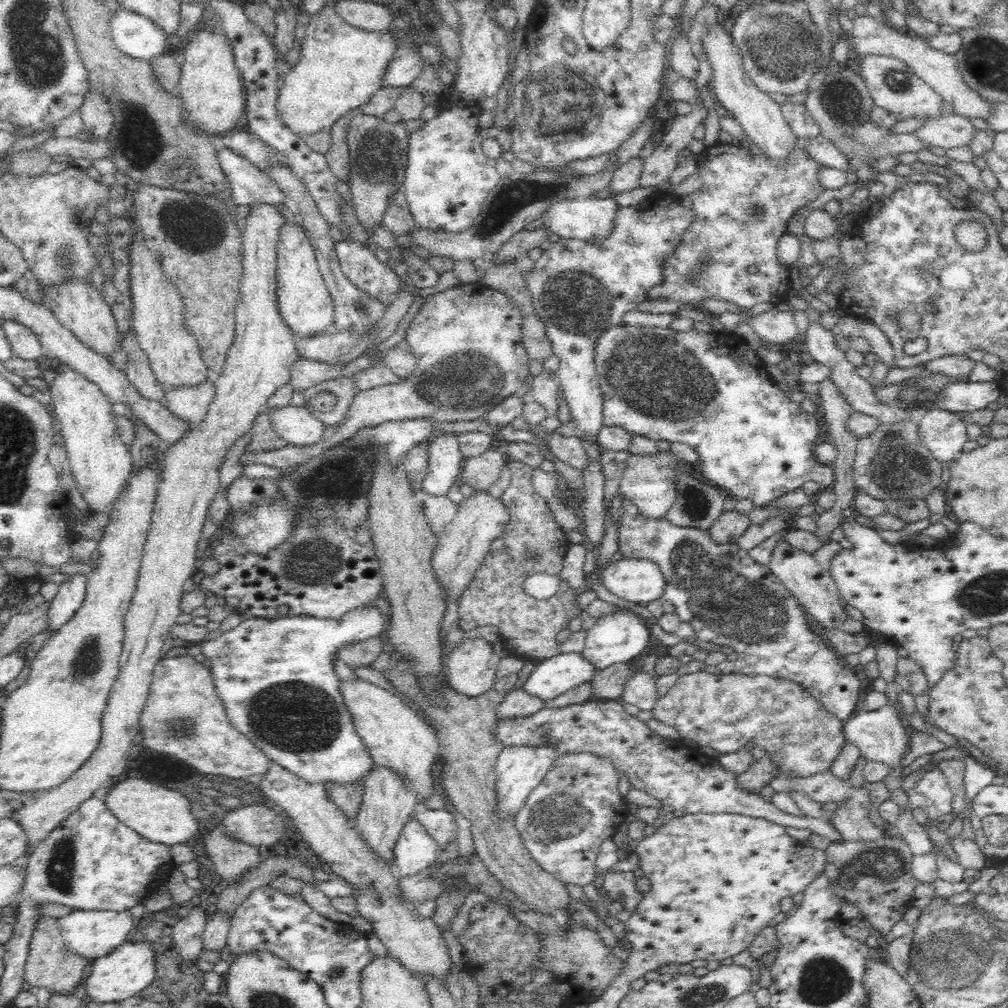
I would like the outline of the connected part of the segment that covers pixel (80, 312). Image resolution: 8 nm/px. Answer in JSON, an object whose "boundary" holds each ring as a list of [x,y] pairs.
{"boundary":[[[66,280],[66,282],[46,287],[43,292],[43,305],[49,308],[60,324],[72,332],[88,349],[110,360],[116,351],[120,350],[116,321],[110,305],[103,299],[98,291],[88,280]]]}

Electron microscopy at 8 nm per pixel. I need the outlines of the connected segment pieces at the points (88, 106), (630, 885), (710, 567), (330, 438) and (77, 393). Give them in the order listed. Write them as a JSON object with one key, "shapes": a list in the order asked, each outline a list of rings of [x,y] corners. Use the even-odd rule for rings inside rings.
{"shapes":[[[[89,90],[79,111],[84,130],[94,135],[96,140],[108,136],[114,126],[114,119],[107,100],[100,93]]],[[[608,871],[604,875],[602,882],[603,890],[607,892],[612,900],[621,898],[623,908],[634,912],[636,906],[640,904],[643,894],[636,889],[637,879],[632,871]]],[[[623,497],[621,513],[622,516],[617,524],[617,531],[619,550],[622,552],[623,558],[651,560],[659,566],[664,580],[666,581],[663,597],[666,601],[675,606],[675,613],[679,616],[679,619],[682,620],[682,622],[690,623],[693,626],[696,639],[712,641],[712,644],[715,644],[715,646],[728,646],[728,648],[733,648],[737,654],[737,661],[735,662],[734,669],[735,673],[749,676],[763,675],[792,681],[800,685],[806,693],[810,694],[810,697],[814,697],[814,699],[816,699],[816,701],[818,701],[818,703],[820,703],[820,705],[835,718],[838,718],[842,722],[846,722],[846,720],[852,718],[852,714],[857,712],[856,705],[860,694],[861,685],[859,673],[850,665],[846,664],[841,658],[836,656],[836,654],[832,652],[832,648],[825,642],[824,638],[812,631],[812,628],[810,628],[810,624],[808,623],[810,617],[809,614],[802,608],[802,606],[800,606],[800,603],[797,602],[794,595],[776,578],[776,575],[770,571],[769,566],[756,563],[756,561],[752,560],[752,557],[750,557],[750,553],[746,550],[742,550],[737,543],[716,543],[716,541],[712,540],[712,537],[706,530],[674,526],[674,524],[664,517],[659,519],[644,517],[644,515],[638,510],[638,507],[626,497]]],[[[481,282],[460,284],[452,289],[429,295],[420,307],[418,314],[409,324],[405,340],[416,357],[417,363],[414,372],[401,382],[372,387],[360,391],[354,396],[354,400],[348,406],[348,412],[344,420],[336,426],[325,426],[320,442],[310,446],[290,446],[271,450],[268,452],[254,453],[245,451],[240,456],[240,462],[246,464],[264,464],[276,471],[286,471],[306,462],[312,456],[318,456],[324,450],[330,450],[332,446],[338,446],[345,439],[352,438],[362,428],[378,426],[378,424],[390,421],[403,421],[423,419],[430,417],[436,422],[461,422],[462,420],[479,420],[480,416],[487,416],[494,406],[501,403],[507,396],[514,393],[523,394],[525,390],[525,378],[528,371],[528,354],[522,343],[522,327],[520,311],[507,294],[490,289]],[[414,390],[420,398],[426,402],[414,400]]],[[[59,364],[52,375],[48,379],[48,392],[53,402],[51,411],[60,423],[68,465],[78,492],[84,497],[87,510],[109,514],[133,472],[133,460],[129,447],[119,437],[112,403],[94,381],[68,365]]]]}

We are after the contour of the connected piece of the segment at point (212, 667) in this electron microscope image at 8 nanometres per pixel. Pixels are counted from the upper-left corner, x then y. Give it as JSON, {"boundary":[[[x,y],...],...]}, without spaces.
{"boundary":[[[368,605],[367,607],[355,608],[353,611],[347,612],[344,616],[337,619],[322,619],[306,615],[284,616],[284,618],[272,621],[266,619],[248,619],[242,621],[235,628],[220,634],[217,638],[200,643],[201,652],[206,658],[205,664],[214,679],[218,697],[222,700],[226,708],[230,725],[242,735],[248,737],[257,748],[260,748],[265,753],[265,756],[272,763],[278,764],[281,768],[296,774],[298,777],[302,777],[302,780],[306,781],[306,783],[323,785],[326,783],[342,783],[345,785],[346,783],[355,783],[356,781],[363,782],[365,776],[374,770],[375,765],[372,757],[370,757],[370,753],[364,747],[362,739],[356,734],[352,715],[346,709],[346,703],[344,703],[344,697],[342,697],[342,691],[340,691],[341,680],[334,670],[334,660],[336,660],[336,656],[339,656],[339,648],[341,646],[362,642],[373,636],[378,636],[384,630],[385,618],[386,616],[382,614],[378,606]]]}

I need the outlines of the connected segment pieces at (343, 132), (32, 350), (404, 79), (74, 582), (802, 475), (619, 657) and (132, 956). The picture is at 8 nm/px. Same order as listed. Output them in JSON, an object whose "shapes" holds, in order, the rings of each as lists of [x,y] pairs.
{"shapes":[[[[350,110],[350,112],[347,112],[342,118],[334,122],[331,126],[330,150],[326,154],[323,154],[334,176],[346,183],[348,183],[348,174],[350,174],[347,132],[350,120],[355,115],[356,112]]],[[[12,320],[3,321],[2,328],[12,348],[12,356],[22,360],[41,359],[42,346],[30,328]]],[[[415,49],[396,57],[383,72],[383,84],[386,87],[408,87],[428,64]]],[[[71,574],[69,579],[59,585],[59,591],[50,602],[48,625],[45,629],[52,636],[60,630],[82,606],[85,597],[87,577],[82,574]]],[[[612,324],[598,338],[594,364],[603,398],[604,425],[622,427],[632,435],[644,435],[653,441],[688,444],[698,454],[697,463],[704,478],[731,498],[750,498],[756,508],[795,492],[808,480],[820,484],[823,490],[834,486],[833,470],[815,459],[818,420],[778,387],[756,350],[742,337],[725,331],[706,334],[695,329],[677,332]]],[[[620,608],[597,619],[596,624],[587,630],[585,647],[581,655],[598,671],[611,664],[628,663],[648,647],[652,638],[651,631],[640,621],[642,617],[629,608]]],[[[126,942],[106,956],[94,959],[92,972],[84,981],[84,988],[92,1001],[119,1003],[144,990],[156,978],[155,958],[147,942]]]]}

